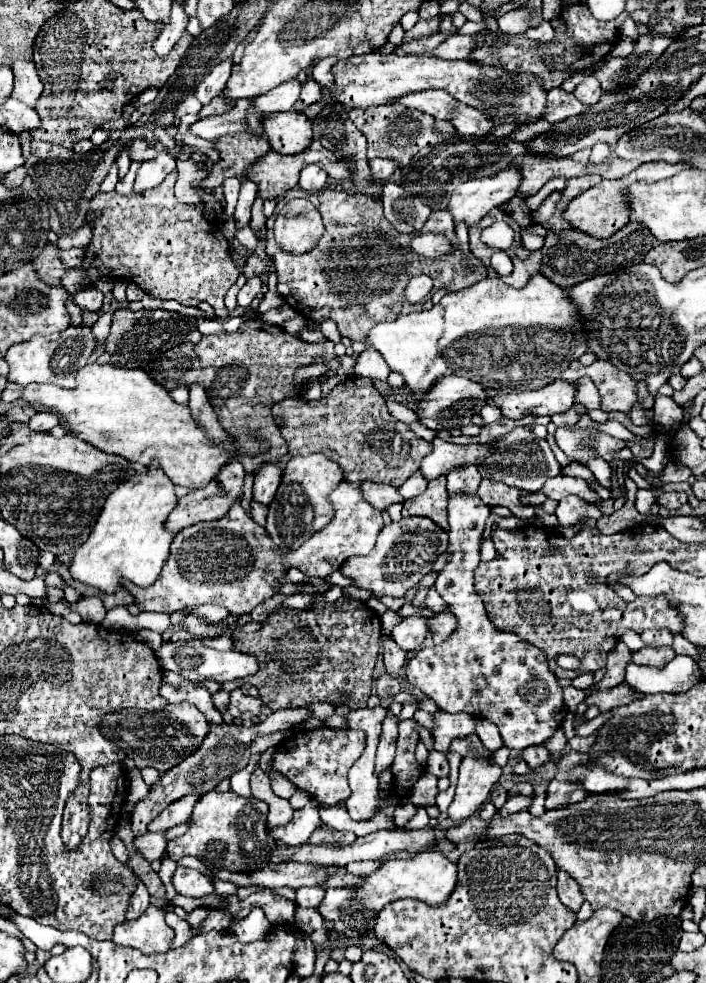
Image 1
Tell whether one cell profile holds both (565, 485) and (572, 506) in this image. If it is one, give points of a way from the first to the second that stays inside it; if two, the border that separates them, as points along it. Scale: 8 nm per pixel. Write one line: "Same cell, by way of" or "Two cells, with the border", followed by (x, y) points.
Two cells, with the border (559, 502), (568, 495), (577, 495), (580, 499), (585, 500), (586, 503), (597, 504)

